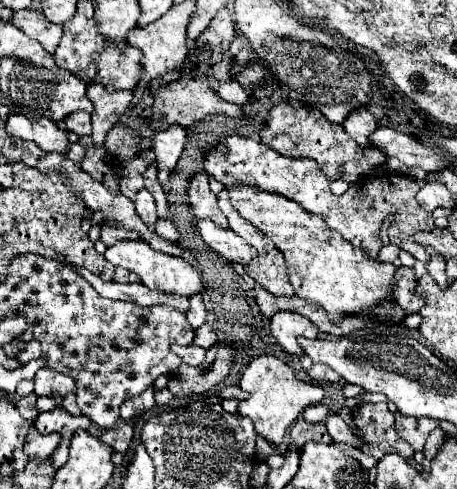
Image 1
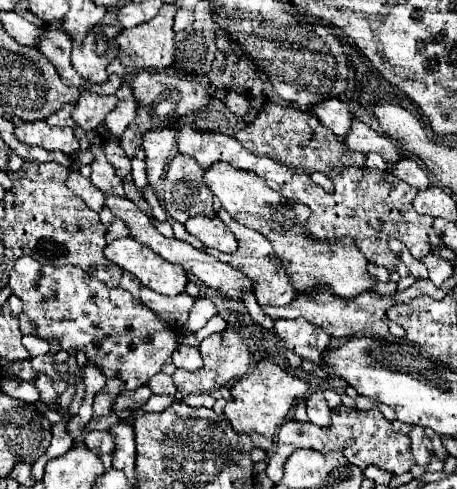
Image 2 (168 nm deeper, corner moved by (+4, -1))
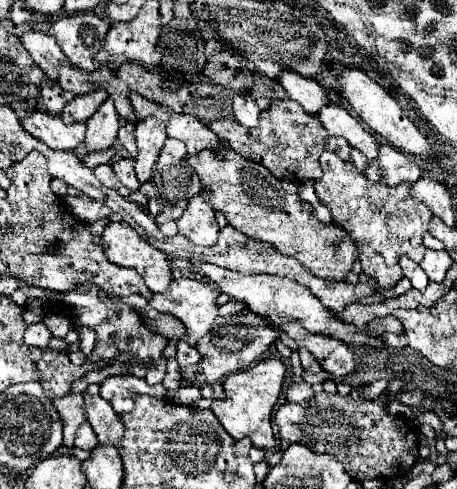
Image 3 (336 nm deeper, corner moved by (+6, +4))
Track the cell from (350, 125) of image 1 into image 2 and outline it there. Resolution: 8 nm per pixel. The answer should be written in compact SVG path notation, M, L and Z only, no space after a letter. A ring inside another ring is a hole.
M329 99L327 103L319 103L313 107L313 113L319 117L319 121L329 127L337 137L347 137L351 131L353 115L339 99Z

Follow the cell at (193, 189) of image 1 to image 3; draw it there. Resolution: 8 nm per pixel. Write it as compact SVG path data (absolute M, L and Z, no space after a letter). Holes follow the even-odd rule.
M167 138L155 170L155 182L159 184L161 212L169 220L181 218L187 200L201 192L201 182L193 168L185 160L185 144L181 140Z

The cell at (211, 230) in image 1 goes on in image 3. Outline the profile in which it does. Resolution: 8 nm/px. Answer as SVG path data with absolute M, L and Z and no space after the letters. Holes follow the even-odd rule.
M201 196L189 198L187 208L179 218L179 234L195 240L199 246L213 246L217 242L219 226L215 222L215 212Z

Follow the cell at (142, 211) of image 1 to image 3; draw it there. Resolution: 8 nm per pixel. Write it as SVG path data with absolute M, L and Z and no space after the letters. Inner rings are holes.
M133 156L119 158L119 160L115 160L115 162L111 164L111 168L113 168L113 172L117 174L119 182L121 182L123 186L131 188L131 190L137 190L141 184L137 182L137 176L135 176L133 166L135 166L135 158L133 158Z

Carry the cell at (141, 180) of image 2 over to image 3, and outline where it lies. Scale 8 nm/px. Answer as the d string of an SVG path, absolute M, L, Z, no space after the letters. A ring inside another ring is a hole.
M121 118L121 126L119 126L119 136L117 136L117 138L119 138L119 142L123 144L123 148L125 148L131 156L137 156L137 146L135 146L133 130L135 130L133 122Z

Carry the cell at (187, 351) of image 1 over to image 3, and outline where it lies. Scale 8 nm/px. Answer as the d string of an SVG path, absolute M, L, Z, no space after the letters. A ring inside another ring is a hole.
M181 340L181 342L177 344L177 356L175 356L175 358L177 358L179 366L185 368L185 366L191 366L191 364L197 364L199 358L201 358L201 354L197 352L195 346L189 346L185 340Z

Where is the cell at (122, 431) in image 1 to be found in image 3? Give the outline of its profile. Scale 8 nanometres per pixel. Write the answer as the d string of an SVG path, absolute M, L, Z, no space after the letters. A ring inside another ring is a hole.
M87 422L79 426L79 430L75 434L75 446L83 448L83 450L93 450L97 446L97 438L93 434L93 428Z

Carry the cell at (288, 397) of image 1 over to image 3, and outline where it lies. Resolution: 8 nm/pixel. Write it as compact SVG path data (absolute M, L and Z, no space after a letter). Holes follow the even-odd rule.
M261 360L247 370L231 374L223 382L225 398L223 400L213 400L211 410L221 422L221 426L237 440L249 438L255 448L275 448L275 438L271 430L271 410L279 398L281 384L285 378L285 364L281 360Z

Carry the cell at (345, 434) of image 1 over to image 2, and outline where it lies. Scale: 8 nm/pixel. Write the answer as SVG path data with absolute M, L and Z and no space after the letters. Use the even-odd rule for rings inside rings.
M321 389L313 391L307 397L307 415L309 415L309 421L319 427L327 427L327 423L331 423L331 409L327 407L327 401Z

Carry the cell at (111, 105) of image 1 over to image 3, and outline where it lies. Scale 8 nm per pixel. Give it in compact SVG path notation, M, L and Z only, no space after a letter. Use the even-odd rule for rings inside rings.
M95 90L93 94L83 94L75 96L59 116L65 124L75 124L75 122L85 122L91 118L91 114L97 112L97 108L107 100L105 90Z

